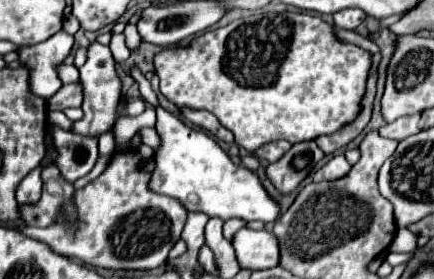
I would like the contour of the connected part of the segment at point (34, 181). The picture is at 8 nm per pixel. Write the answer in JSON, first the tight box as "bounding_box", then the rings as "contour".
{"bounding_box":[16,166,44,204],"contour":[[[44,166],[34,168],[16,188],[16,200],[18,204],[34,204],[38,202],[40,194],[42,194],[42,170]]]}

